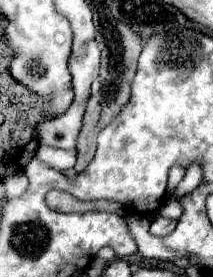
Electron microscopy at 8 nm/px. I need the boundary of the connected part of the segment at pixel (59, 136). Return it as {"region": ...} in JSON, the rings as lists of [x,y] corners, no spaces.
{"region":[[[72,101],[72,105],[62,113],[58,119],[50,119],[40,125],[40,143],[60,147],[60,149],[74,149],[76,137],[82,127],[82,115],[84,115],[86,103]]]}

